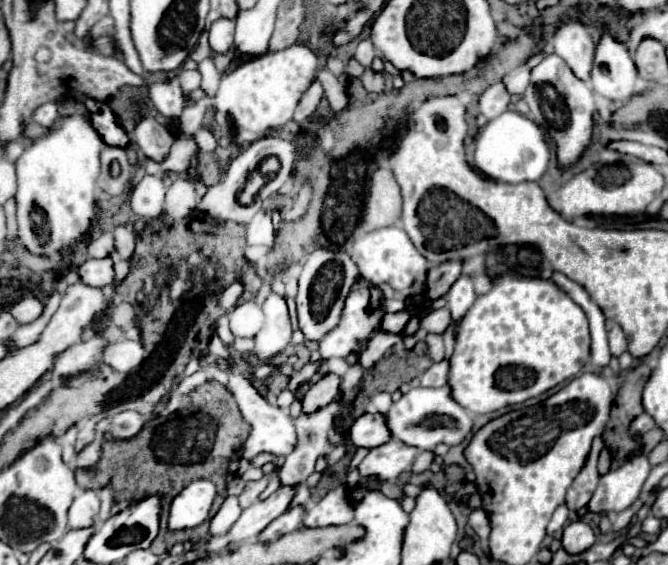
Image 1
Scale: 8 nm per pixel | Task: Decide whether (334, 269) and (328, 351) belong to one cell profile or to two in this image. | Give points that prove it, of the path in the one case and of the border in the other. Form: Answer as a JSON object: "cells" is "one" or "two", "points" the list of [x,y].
{"cells":"two","points":[[318,343],[323,340],[323,337],[328,332],[331,332],[331,329],[334,329],[339,324],[347,295],[350,293],[355,281],[360,278]]}

